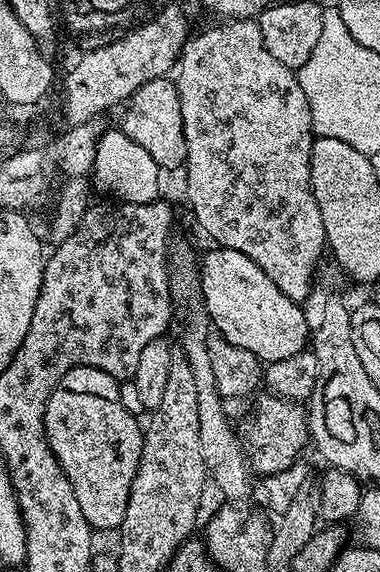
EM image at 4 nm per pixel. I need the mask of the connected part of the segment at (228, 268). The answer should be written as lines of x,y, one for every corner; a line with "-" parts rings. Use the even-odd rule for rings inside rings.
220,246
210,247
205,257
200,257
201,293
205,313
216,335
243,350
251,350
265,364
274,364
291,354
306,351
311,340
311,324
300,303
284,296
279,286
239,250

